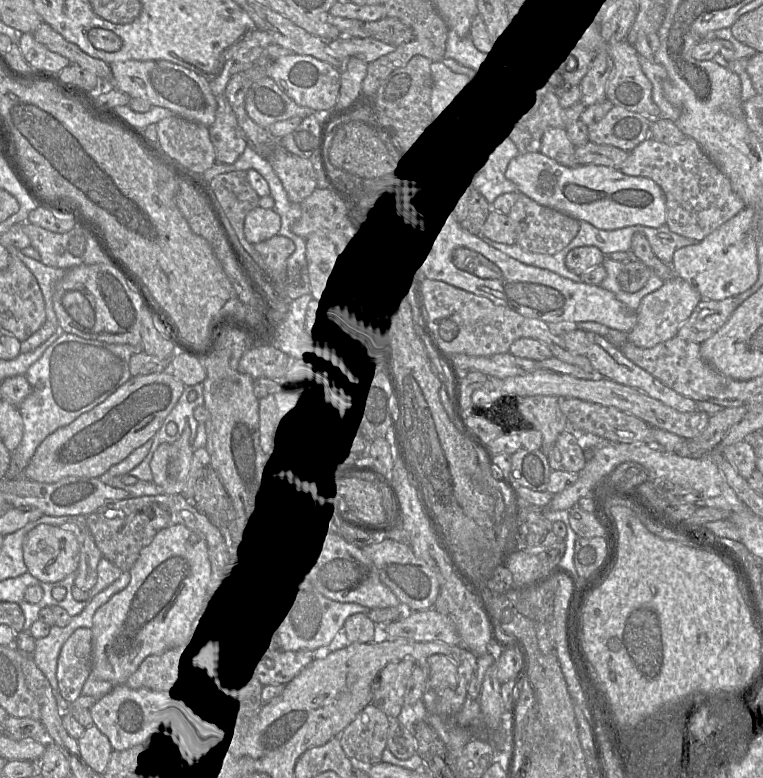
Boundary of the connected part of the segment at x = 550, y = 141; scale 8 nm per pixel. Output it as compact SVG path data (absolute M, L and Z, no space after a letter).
M564 129L547 130L541 140L540 153L566 167L576 167L575 147L568 139Z

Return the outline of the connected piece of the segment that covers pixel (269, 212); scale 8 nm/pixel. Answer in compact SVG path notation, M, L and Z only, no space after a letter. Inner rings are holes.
M260 206L251 210L244 221L246 239L252 245L265 242L279 235L281 217L273 209L264 209Z

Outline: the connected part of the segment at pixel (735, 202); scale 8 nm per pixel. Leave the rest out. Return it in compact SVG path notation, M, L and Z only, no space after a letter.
M647 137L630 153L620 172L652 179L666 198L666 225L686 238L700 241L738 214L745 203L733 191L730 181L693 138L669 145Z

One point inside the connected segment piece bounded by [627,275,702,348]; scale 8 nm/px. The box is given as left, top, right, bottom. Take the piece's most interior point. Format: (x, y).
(661, 313)

